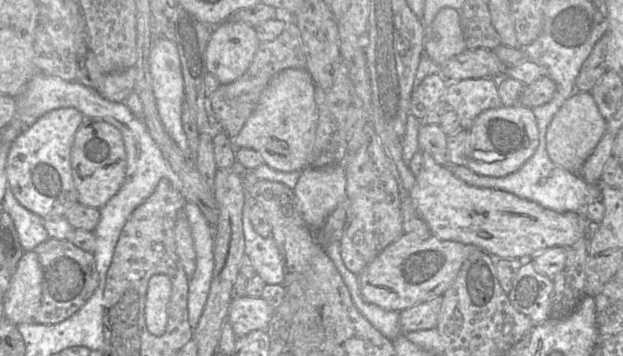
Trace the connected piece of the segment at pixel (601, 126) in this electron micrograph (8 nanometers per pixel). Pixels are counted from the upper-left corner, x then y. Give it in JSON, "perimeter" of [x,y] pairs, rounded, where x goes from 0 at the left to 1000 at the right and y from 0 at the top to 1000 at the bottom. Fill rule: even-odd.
{"perimeter":[[[923,256],[889,323],[876,371],[876,419],[892,463],[918,486],[931,478],[963,390],[974,368],[974,340],[966,329],[947,258]]]}

